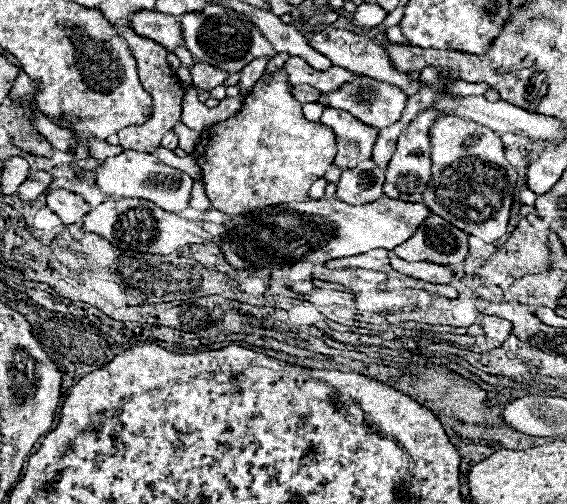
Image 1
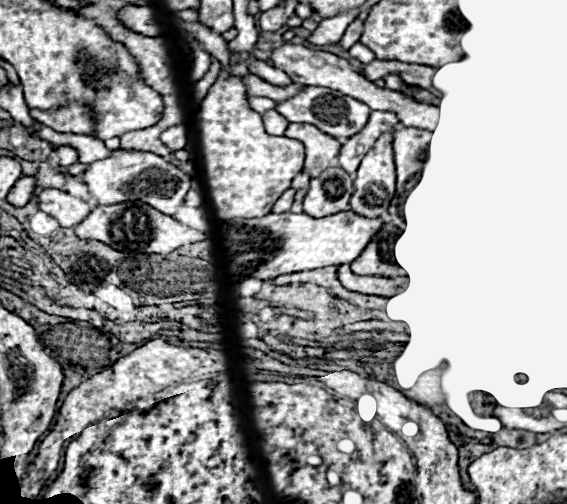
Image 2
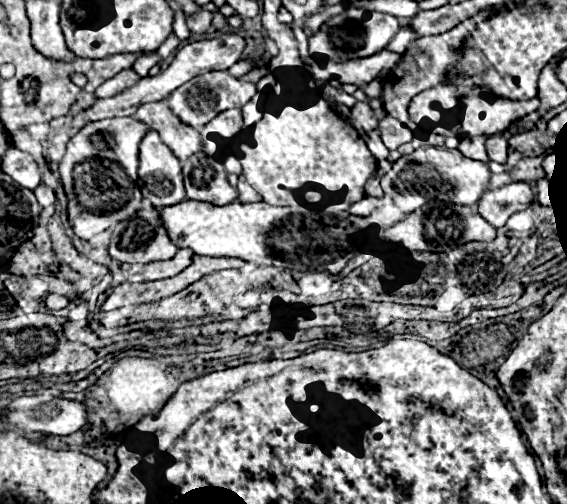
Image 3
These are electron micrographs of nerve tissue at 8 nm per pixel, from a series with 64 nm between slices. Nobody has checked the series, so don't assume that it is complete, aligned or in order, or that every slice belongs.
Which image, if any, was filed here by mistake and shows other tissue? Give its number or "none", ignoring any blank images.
none

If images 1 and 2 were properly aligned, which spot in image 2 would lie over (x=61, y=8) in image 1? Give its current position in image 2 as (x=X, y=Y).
(x=56, y=11)

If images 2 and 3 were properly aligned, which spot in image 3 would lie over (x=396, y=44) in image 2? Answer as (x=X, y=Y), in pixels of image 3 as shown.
(x=136, y=32)

